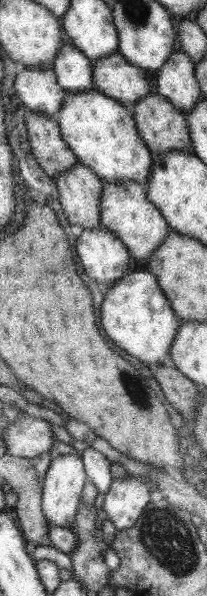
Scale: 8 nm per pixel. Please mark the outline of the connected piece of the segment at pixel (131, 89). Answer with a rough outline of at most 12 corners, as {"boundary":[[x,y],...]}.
{"boundary":[[119,53],[92,62],[95,90],[129,111],[152,94]]}

